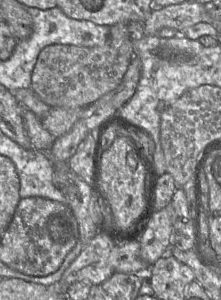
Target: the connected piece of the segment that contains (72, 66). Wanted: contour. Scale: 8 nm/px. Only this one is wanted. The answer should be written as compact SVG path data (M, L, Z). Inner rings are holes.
M128 23L110 26L107 40L98 46L52 44L41 50L31 75L31 88L51 107L85 108L114 90L134 58Z

